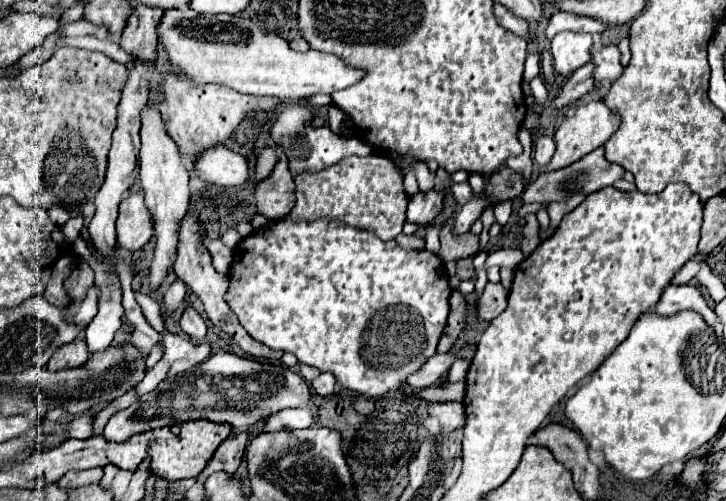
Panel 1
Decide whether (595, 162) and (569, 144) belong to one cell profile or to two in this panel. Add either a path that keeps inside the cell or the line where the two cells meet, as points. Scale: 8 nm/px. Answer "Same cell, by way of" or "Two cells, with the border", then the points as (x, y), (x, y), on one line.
Two cells, with the border (542, 171), (543, 173), (550, 173), (560, 170), (560, 168), (570, 166), (571, 163), (578, 162), (586, 154), (603, 147)

